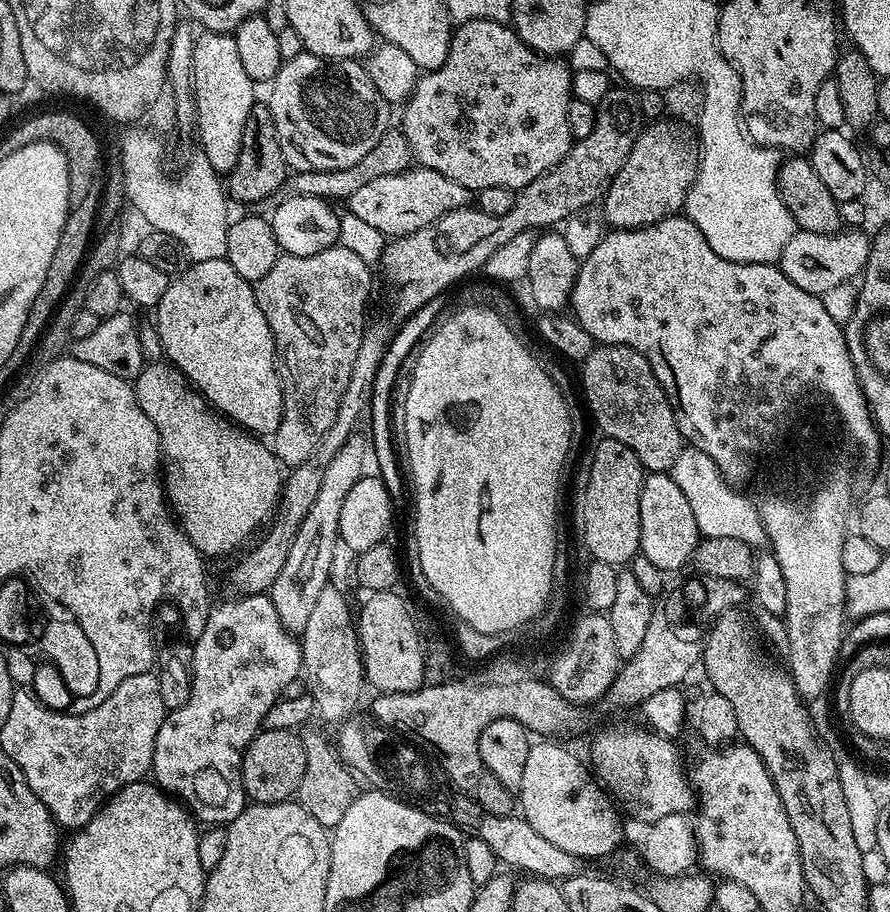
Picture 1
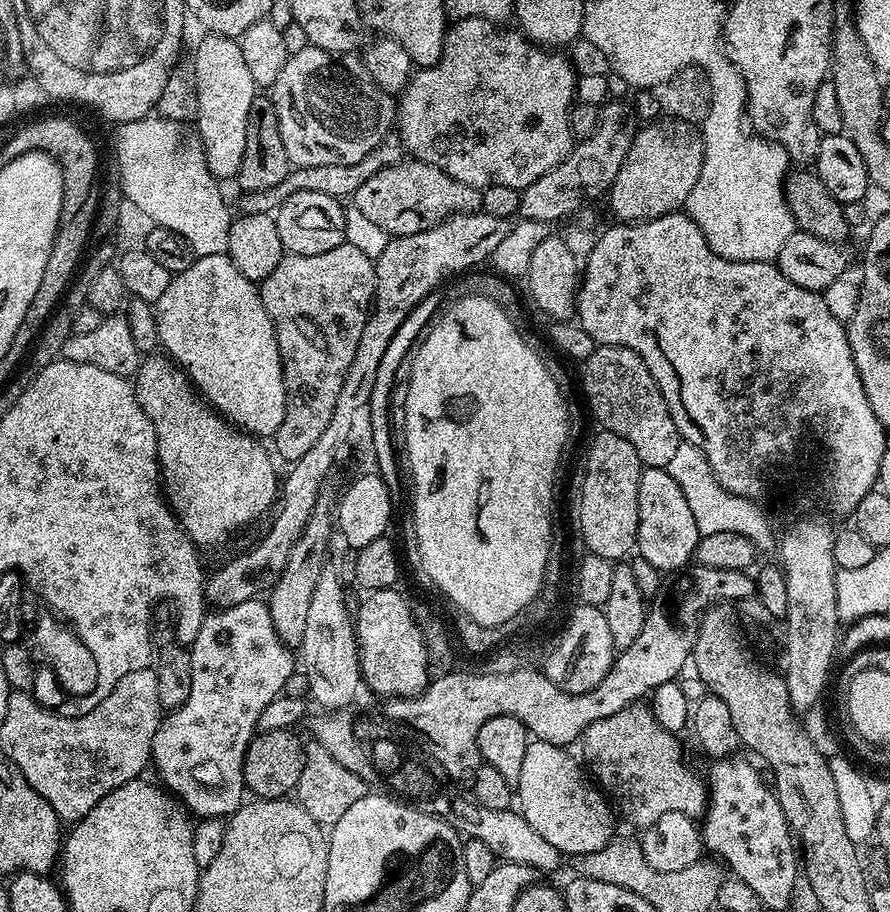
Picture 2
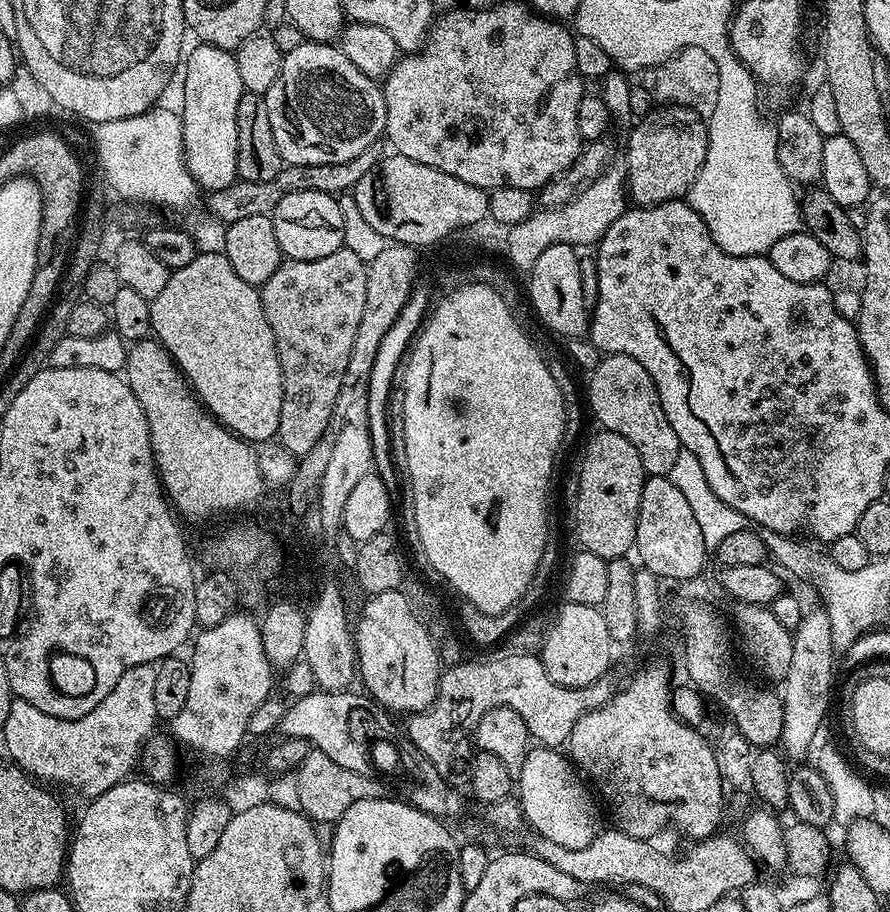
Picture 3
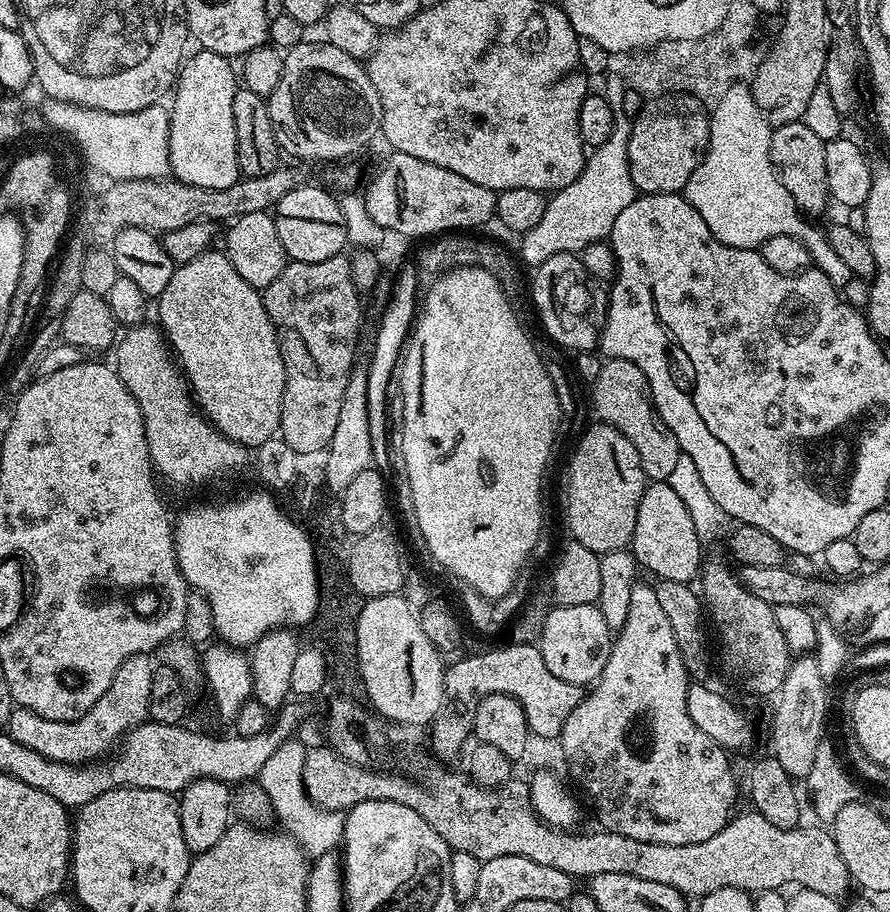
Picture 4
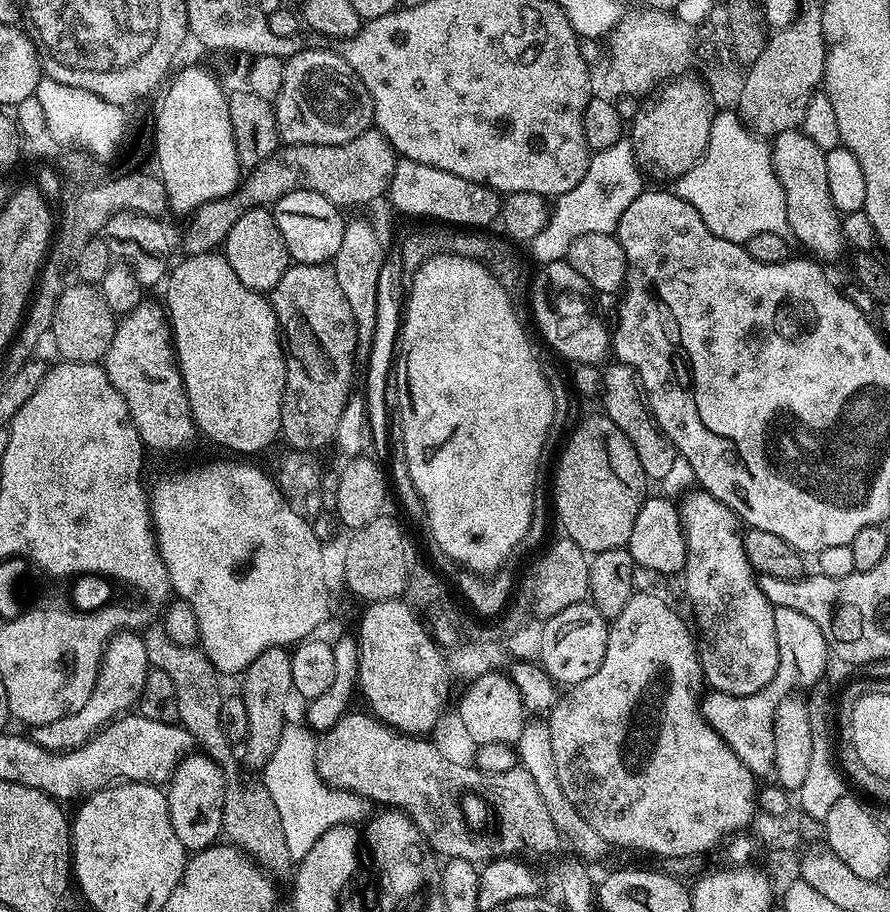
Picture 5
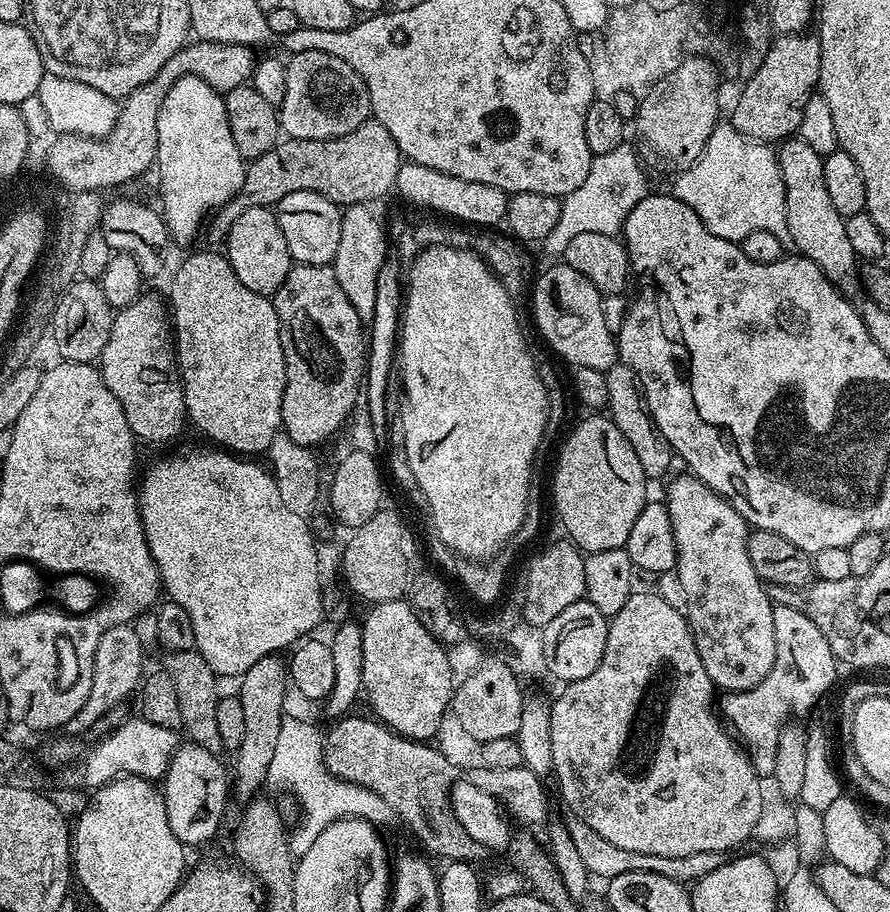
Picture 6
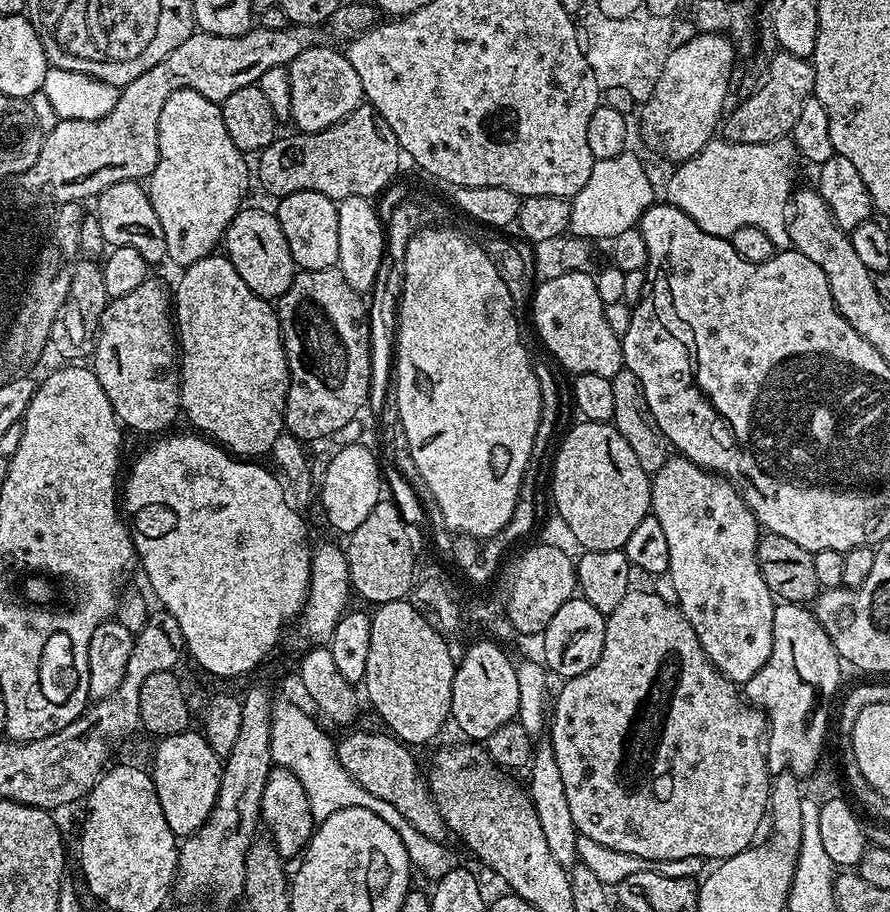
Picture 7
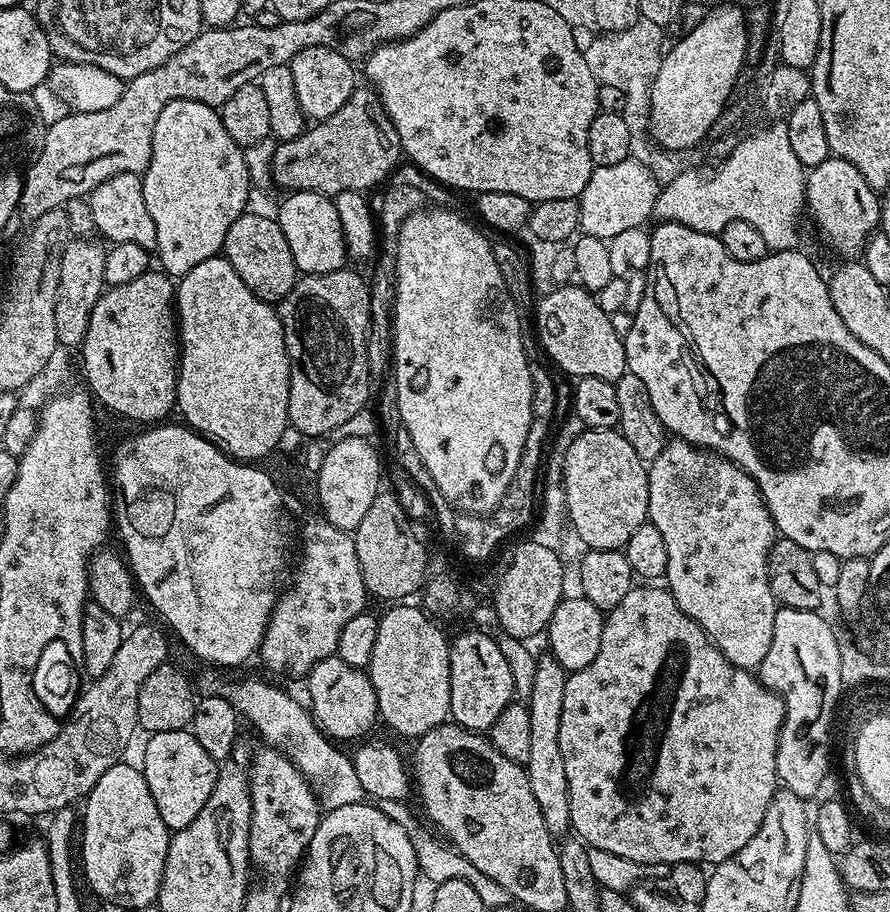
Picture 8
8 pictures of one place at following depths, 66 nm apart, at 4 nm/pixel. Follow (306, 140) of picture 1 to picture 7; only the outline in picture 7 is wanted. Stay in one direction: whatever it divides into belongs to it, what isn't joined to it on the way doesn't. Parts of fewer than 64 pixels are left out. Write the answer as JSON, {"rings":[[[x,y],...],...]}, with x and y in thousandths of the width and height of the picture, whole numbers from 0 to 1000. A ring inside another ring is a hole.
{"rings":[[[373,50],[345,53],[322,71],[326,81],[326,132],[338,145],[366,143],[389,129],[403,114],[410,113],[402,77],[393,72],[385,56],[376,57],[375,54]]]}

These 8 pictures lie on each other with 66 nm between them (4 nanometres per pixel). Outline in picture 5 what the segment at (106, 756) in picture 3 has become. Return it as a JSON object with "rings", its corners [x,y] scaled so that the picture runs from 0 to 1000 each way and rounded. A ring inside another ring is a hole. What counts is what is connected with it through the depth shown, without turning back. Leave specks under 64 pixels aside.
{"rings":[[[144,692],[133,693],[118,707],[117,720],[112,724],[112,738],[97,774],[65,792],[39,795],[34,803],[37,814],[48,820],[55,820],[58,825],[80,825],[82,820],[92,819],[118,795],[154,775],[160,752],[164,752],[164,739],[169,729],[161,696],[151,697]]]}

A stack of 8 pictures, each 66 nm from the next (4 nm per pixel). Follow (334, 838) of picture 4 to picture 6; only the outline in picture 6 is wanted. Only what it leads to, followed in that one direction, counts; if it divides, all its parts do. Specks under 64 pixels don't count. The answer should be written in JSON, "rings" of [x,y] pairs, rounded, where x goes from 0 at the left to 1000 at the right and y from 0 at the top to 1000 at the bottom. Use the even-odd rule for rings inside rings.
{"rings":[[[328,783],[320,784],[316,799],[312,800],[311,817],[308,818],[307,832],[303,836],[303,844],[301,845],[300,856],[310,863],[321,866],[334,875],[337,884],[337,908],[328,908],[324,918],[324,925],[329,940],[335,941],[339,936],[344,936],[353,925],[357,914],[362,914],[369,905],[373,905],[375,900],[387,898],[404,898],[416,900],[424,906],[436,904],[440,899],[444,900],[445,894],[436,879],[430,878],[420,871],[419,867],[411,863],[402,862],[400,859],[391,859],[388,855],[373,851],[369,841],[364,836],[364,813],[361,799],[356,799],[351,793],[333,787]]]}

